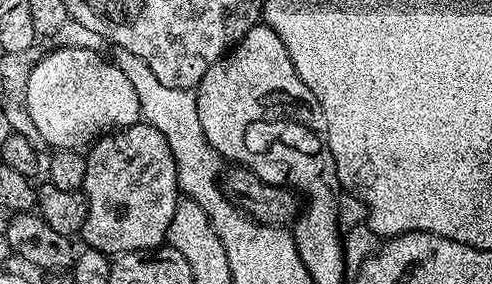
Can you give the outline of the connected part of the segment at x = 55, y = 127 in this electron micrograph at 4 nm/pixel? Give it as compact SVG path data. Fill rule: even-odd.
M52 49L33 68L27 85L25 109L40 139L55 150L87 148L105 134L140 121L137 92L114 61L102 62L93 50Z

